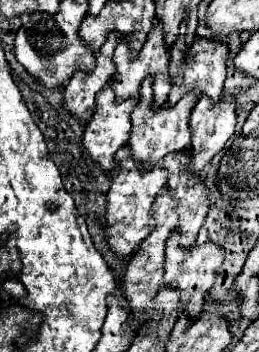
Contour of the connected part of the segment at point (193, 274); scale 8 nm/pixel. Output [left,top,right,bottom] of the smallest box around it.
[161,234,225,320]

